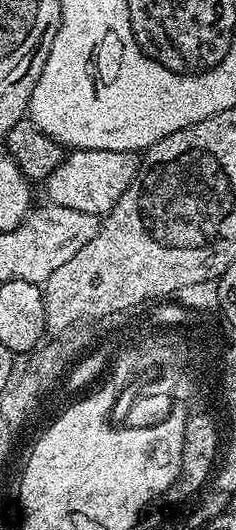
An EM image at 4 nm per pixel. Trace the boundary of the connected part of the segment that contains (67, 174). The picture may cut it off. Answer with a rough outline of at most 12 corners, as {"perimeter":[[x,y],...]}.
{"perimeter":[[73,150],[52,205],[104,216],[137,174],[131,150]]}

